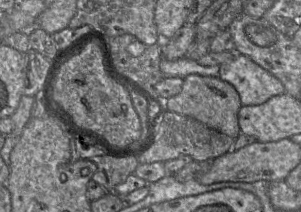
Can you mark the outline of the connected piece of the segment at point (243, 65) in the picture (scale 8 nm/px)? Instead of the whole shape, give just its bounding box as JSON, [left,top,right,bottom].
[219,54,285,106]

